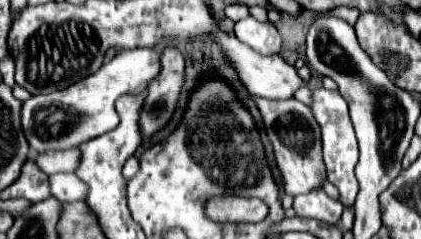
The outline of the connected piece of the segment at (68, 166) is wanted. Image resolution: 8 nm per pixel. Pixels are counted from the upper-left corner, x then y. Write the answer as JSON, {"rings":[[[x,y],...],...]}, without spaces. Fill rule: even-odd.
{"rings":[[[69,149],[69,151],[43,151],[37,153],[35,163],[37,167],[41,167],[43,173],[53,175],[59,171],[75,171],[79,161],[79,151],[77,149]]]}

